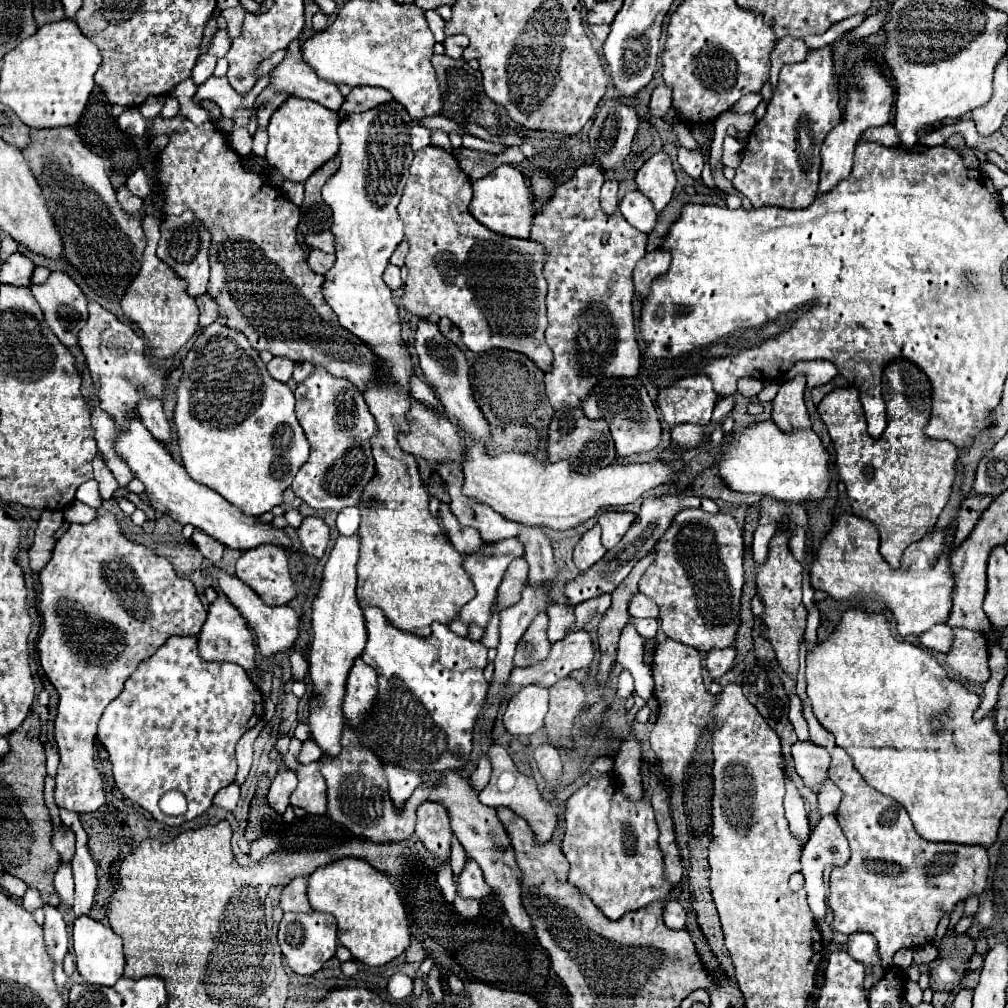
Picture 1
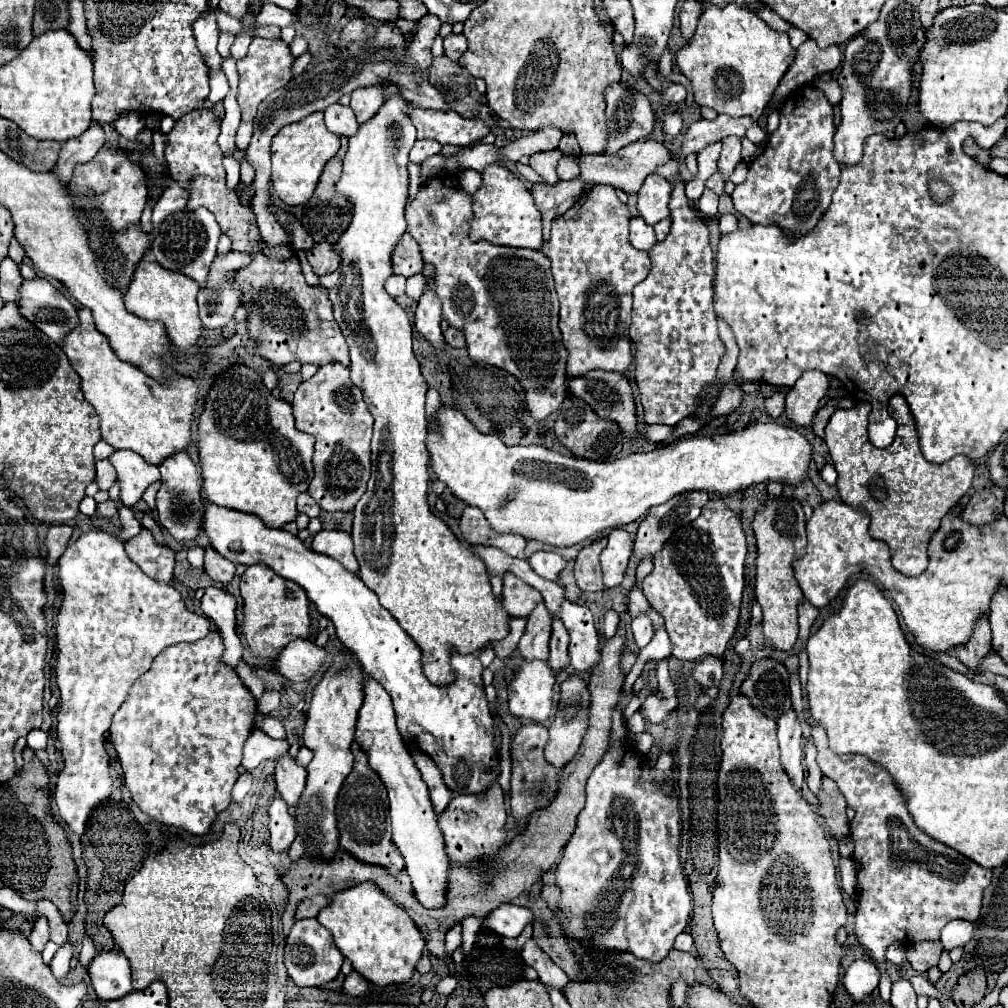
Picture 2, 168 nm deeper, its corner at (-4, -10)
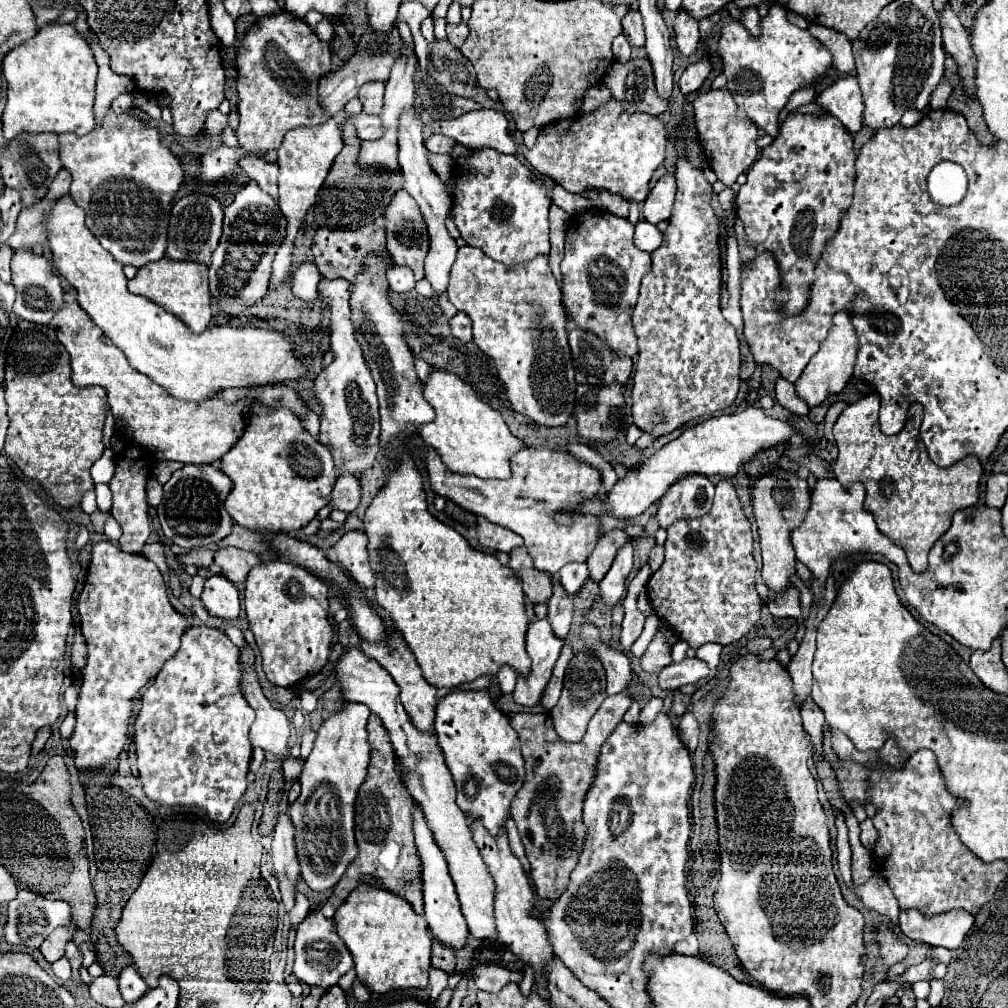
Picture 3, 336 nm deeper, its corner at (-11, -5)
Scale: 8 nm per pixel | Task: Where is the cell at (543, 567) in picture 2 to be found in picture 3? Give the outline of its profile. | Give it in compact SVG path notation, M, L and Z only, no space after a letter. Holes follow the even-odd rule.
M567 563L567 565L563 565L559 569L557 577L559 577L561 585L565 587L565 591L573 595L573 593L577 593L581 589L581 585L585 583L585 579L589 577L587 565L585 563Z

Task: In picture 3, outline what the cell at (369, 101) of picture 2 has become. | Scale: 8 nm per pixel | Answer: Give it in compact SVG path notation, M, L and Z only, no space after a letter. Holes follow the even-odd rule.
M381 81L365 83L359 89L359 99L363 103L363 111L369 115L379 115L381 105L383 105L383 93L385 93L385 83L381 83Z

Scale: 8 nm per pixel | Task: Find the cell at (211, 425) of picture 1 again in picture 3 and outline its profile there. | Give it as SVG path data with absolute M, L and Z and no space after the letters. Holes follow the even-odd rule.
M255 399L249 411L243 435L221 457L221 469L233 481L225 509L239 525L253 531L297 531L329 503L337 479L333 457L305 431L291 409L273 409Z

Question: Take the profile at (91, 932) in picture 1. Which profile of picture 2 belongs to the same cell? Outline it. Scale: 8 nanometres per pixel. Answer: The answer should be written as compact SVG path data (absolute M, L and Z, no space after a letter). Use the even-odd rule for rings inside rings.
M102 950L90 964L90 980L96 994L104 1000L116 1000L132 992L130 962L120 950Z

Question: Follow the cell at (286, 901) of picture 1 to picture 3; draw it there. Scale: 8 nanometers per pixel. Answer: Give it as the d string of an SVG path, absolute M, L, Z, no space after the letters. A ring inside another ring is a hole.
M377 715L369 717L367 733L371 743L371 761L367 767L367 777L359 787L357 801L355 801L355 839L357 839L359 853L353 861L357 863L351 863L351 877L347 873L337 883L333 895L321 905L321 913L327 917L333 917L337 907L359 885L361 875L377 877L383 883L383 887L407 899L417 913L423 911L423 889L421 889L423 885L419 879L419 859L415 857L415 845L413 845L415 841L411 831L411 803L403 793L399 777L395 775L393 747ZM349 885L351 885L351 891L349 891Z

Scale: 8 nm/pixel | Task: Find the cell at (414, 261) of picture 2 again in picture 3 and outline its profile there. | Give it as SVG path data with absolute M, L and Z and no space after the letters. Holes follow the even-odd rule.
M397 191L391 199L387 211L385 211L385 231L387 231L387 249L397 265L405 265L415 273L415 279L423 279L423 259L427 255L429 239L427 239L427 227L423 223L423 215L419 211L419 205L415 199L405 191Z

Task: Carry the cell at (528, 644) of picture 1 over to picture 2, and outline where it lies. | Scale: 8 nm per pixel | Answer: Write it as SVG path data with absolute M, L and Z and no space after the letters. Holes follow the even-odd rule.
M540 602L528 618L524 636L520 638L518 650L524 660L548 658L548 640L552 634L552 616L546 606Z

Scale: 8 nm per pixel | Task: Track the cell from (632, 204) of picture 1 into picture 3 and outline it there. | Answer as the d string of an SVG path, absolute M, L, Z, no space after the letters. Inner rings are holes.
M641 219L641 221L635 225L635 245L637 245L639 249L651 253L651 251L655 251L655 249L659 247L661 241L663 241L663 233L661 233L655 225L647 223L645 219Z

